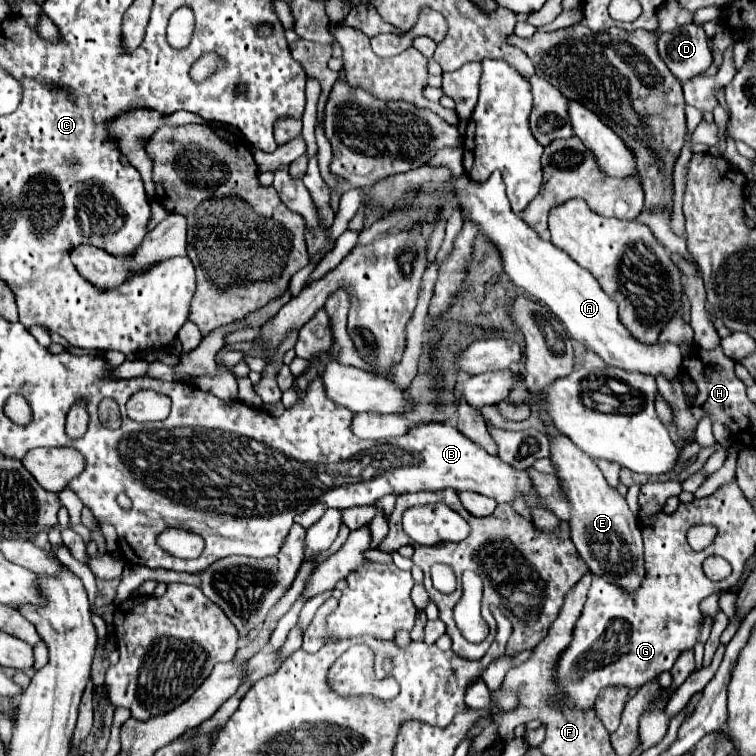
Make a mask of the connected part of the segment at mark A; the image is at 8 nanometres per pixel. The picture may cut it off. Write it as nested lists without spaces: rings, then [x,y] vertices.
[[[495,170],[483,184],[475,184],[467,174],[453,180],[455,198],[463,210],[463,216],[479,224],[481,232],[499,248],[505,272],[523,292],[535,296],[545,304],[563,324],[573,340],[585,350],[597,354],[605,364],[621,368],[625,372],[649,374],[653,378],[665,376],[675,380],[681,374],[681,352],[677,344],[653,344],[647,346],[637,338],[629,336],[629,330],[621,324],[617,314],[617,302],[613,302],[597,284],[597,280],[573,262],[561,248],[545,242],[531,230],[517,214],[513,214],[505,196],[505,184],[501,174]]]

